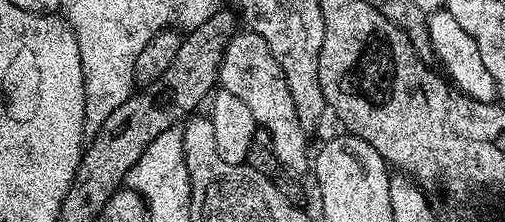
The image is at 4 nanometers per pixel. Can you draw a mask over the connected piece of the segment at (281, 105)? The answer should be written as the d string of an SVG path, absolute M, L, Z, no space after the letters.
M239 29L227 40L219 66L218 86L233 93L233 97L238 97L249 113L253 113L256 124L269 133L273 153L277 153L277 161L287 172L295 177L303 177L306 171L308 174L308 132L303 130L301 121L297 121L297 109L293 109L293 97L289 94L285 73L281 73L281 65L277 65L277 57L269 53L269 45L265 45L265 40L255 31Z

